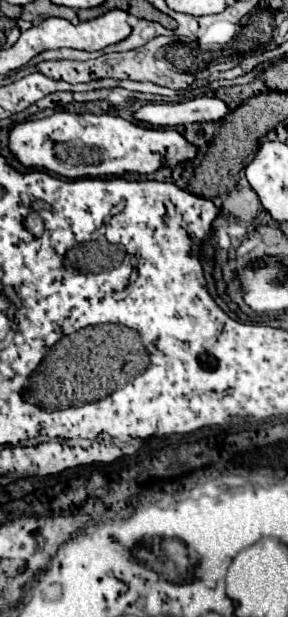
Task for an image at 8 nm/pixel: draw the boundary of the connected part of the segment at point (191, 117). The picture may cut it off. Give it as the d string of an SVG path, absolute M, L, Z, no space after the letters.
M199 97L185 103L151 103L143 105L135 119L151 123L153 127L175 127L187 123L213 123L221 121L229 113L229 107L217 97Z

